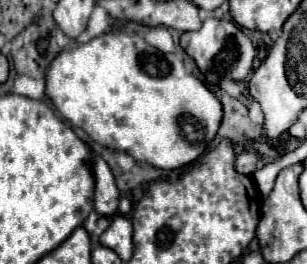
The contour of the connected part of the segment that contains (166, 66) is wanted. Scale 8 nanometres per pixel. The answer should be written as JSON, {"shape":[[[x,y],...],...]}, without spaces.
{"shape":[[[103,33],[99,37],[93,37],[85,43],[79,43],[77,47],[73,49],[65,49],[61,51],[47,67],[47,77],[45,77],[45,95],[51,99],[51,103],[55,105],[55,109],[59,111],[59,115],[73,127],[77,129],[83,129],[91,139],[95,139],[97,143],[109,147],[109,149],[117,149],[117,151],[127,151],[135,161],[147,161],[151,163],[153,167],[157,169],[179,169],[191,161],[195,161],[199,155],[203,155],[207,151],[207,145],[213,141],[217,129],[219,129],[219,123],[221,123],[221,117],[223,117],[223,111],[221,111],[221,103],[219,99],[195,77],[195,75],[189,75],[185,73],[185,67],[183,63],[179,61],[177,55],[173,53],[161,53],[157,51],[155,47],[151,47],[141,35],[127,35],[127,33]]]}

